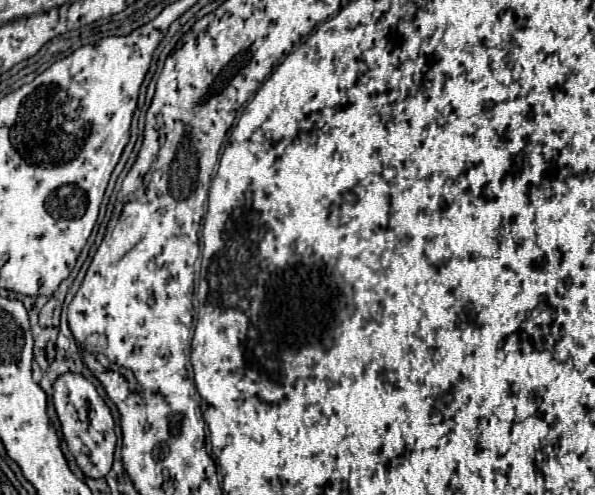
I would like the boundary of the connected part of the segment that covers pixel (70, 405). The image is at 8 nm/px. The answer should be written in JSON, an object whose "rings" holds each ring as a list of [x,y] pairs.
{"rings":[[[77,373],[61,375],[55,381],[53,389],[55,389],[53,405],[55,405],[57,417],[61,421],[63,437],[65,437],[69,451],[73,453],[79,469],[85,473],[85,477],[91,477],[91,479],[105,477],[111,469],[115,441],[117,441],[115,431],[113,431],[115,423],[113,423],[109,407],[105,405],[103,397],[97,393],[93,383]]]}

